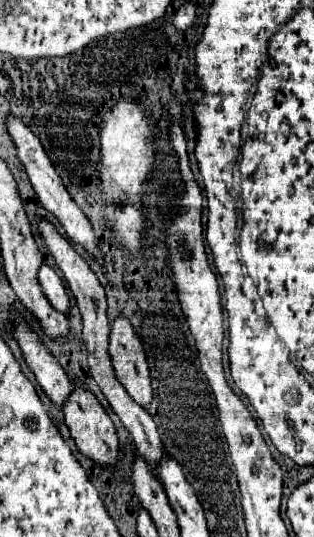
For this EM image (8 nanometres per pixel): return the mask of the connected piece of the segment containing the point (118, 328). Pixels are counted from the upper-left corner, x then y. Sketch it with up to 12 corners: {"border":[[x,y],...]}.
{"border":[[129,319],[111,325],[109,355],[127,393],[151,405],[149,365]]}

